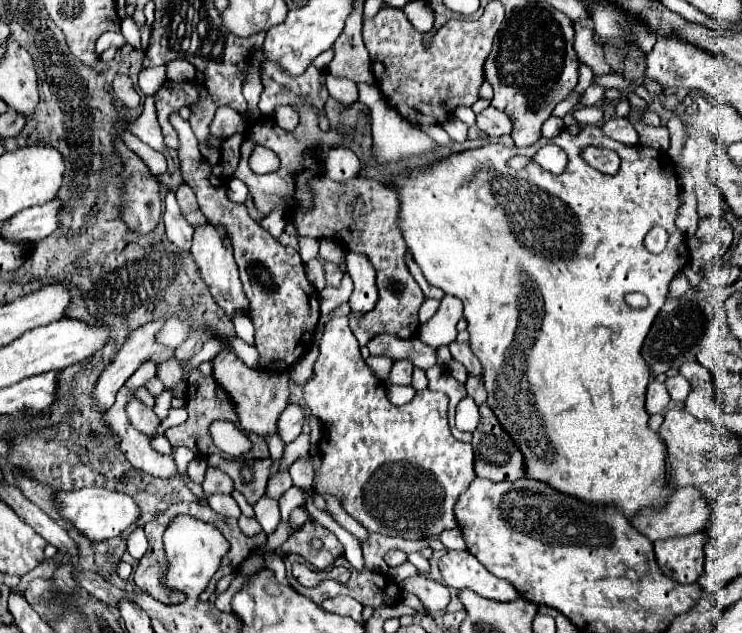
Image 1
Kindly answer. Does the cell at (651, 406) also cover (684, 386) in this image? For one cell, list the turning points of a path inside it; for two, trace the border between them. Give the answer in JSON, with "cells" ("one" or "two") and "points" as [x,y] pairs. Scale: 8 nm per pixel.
{"cells":"two","points":[[665,382],[671,399]]}

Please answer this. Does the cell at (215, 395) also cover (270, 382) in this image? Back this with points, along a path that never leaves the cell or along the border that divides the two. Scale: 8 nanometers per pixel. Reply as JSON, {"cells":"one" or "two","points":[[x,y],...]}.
{"cells":"two","points":[[213,374],[216,381],[227,390],[230,397],[235,401],[236,413],[240,420],[239,426]]}

